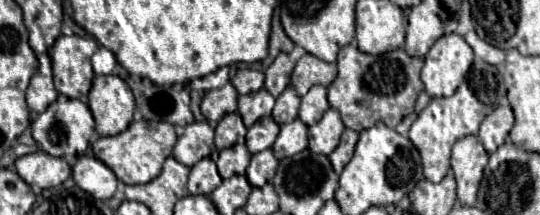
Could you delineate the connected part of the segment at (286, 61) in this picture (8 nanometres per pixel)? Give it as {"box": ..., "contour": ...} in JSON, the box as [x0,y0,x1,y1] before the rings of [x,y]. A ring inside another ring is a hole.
{"box":[264,54,294,96],"contour":[[[278,54],[276,60],[268,66],[266,70],[266,80],[264,88],[272,94],[278,96],[288,84],[290,84],[290,74],[294,70],[294,62],[288,58],[288,54]]]}

